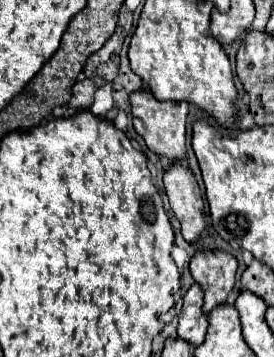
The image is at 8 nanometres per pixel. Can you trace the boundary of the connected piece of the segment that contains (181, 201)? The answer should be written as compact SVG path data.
M175 163L169 169L165 169L163 183L167 189L171 209L181 223L181 233L185 241L195 243L207 229L207 221L203 211L205 203L191 169L187 169L183 163Z

